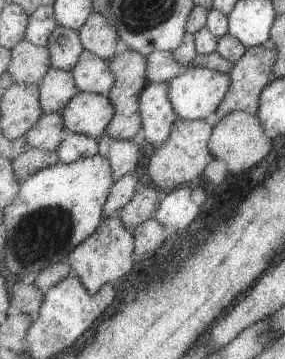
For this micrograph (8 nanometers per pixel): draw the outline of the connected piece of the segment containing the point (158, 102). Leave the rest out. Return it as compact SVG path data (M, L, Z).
M169 82L150 83L141 93L141 115L144 116L144 139L156 149L161 149L179 118L169 99Z

